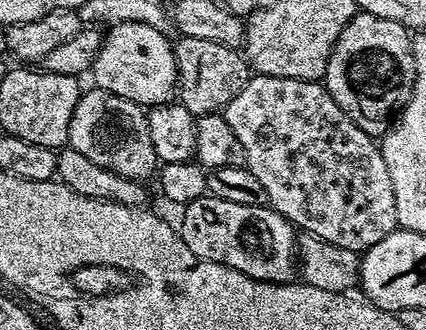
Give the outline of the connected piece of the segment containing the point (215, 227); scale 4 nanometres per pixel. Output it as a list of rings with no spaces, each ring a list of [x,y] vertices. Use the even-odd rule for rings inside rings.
[[[205,195],[185,204],[184,218],[178,224],[180,238],[198,255],[210,263],[222,263],[242,271],[250,279],[269,281],[285,286],[298,277],[298,233],[278,211],[268,205],[230,203]]]

